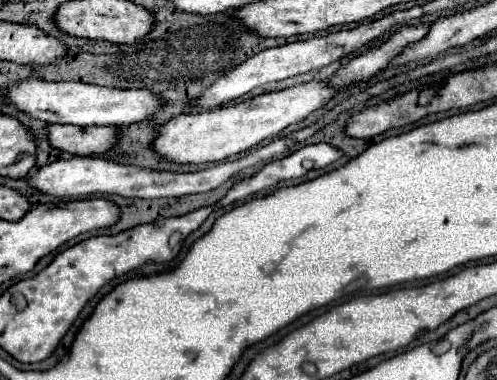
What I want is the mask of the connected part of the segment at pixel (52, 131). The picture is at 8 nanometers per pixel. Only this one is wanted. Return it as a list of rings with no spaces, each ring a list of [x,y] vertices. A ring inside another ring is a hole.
[[[47,125],[47,139],[53,149],[67,151],[71,155],[99,155],[113,147],[113,139],[117,139],[115,127],[77,127],[77,125]]]

